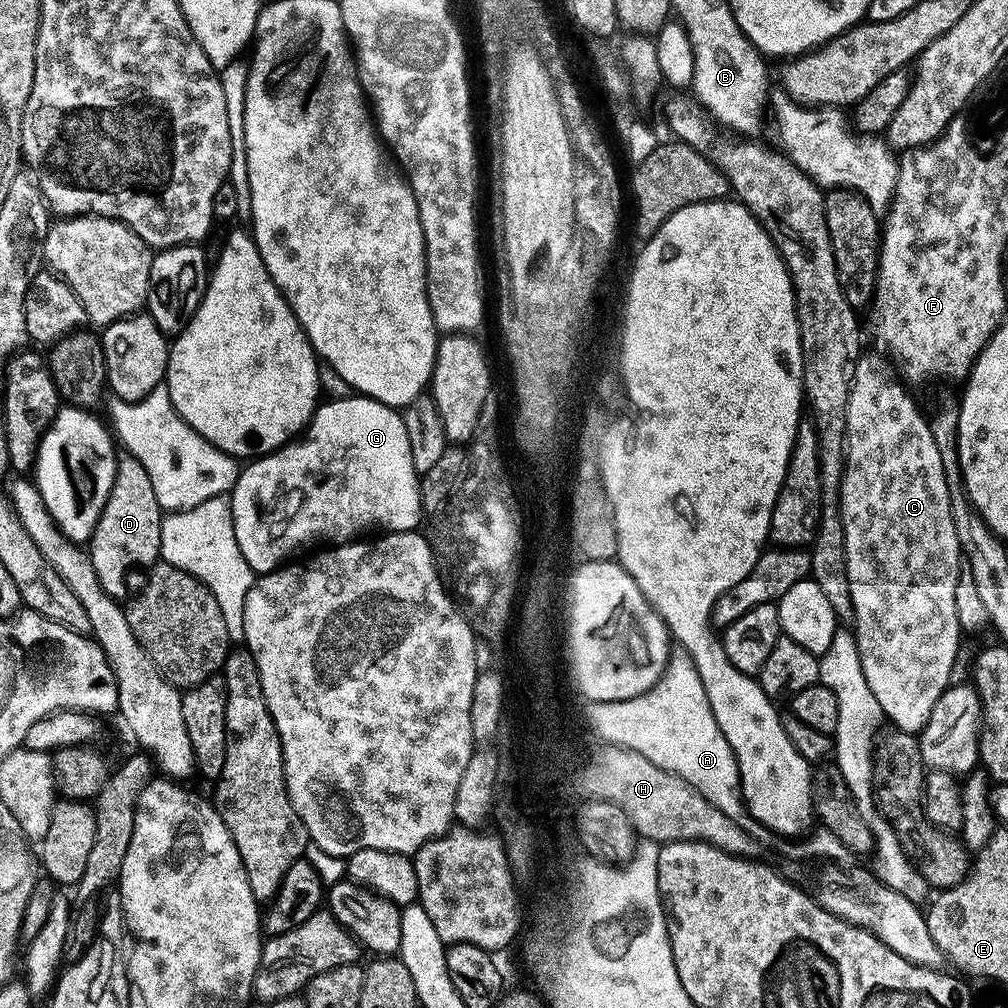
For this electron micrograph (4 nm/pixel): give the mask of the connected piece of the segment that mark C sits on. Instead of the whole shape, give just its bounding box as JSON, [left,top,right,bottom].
[840,354,962,734]

